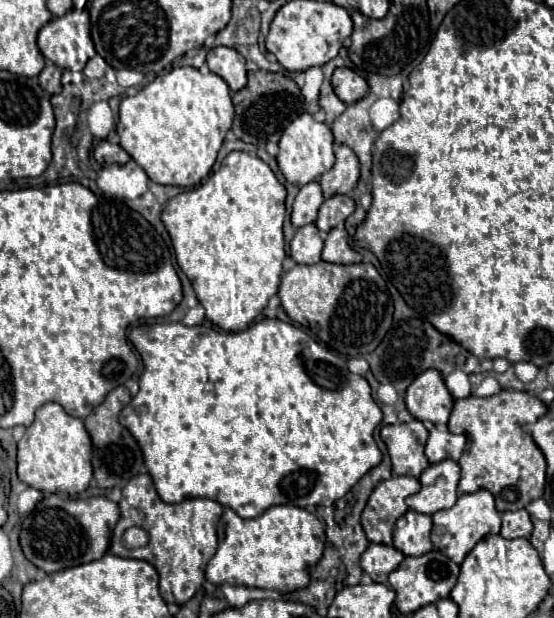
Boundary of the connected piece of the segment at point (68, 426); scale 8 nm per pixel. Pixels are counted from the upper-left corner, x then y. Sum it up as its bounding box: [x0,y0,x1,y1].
[18,403,92,495]

